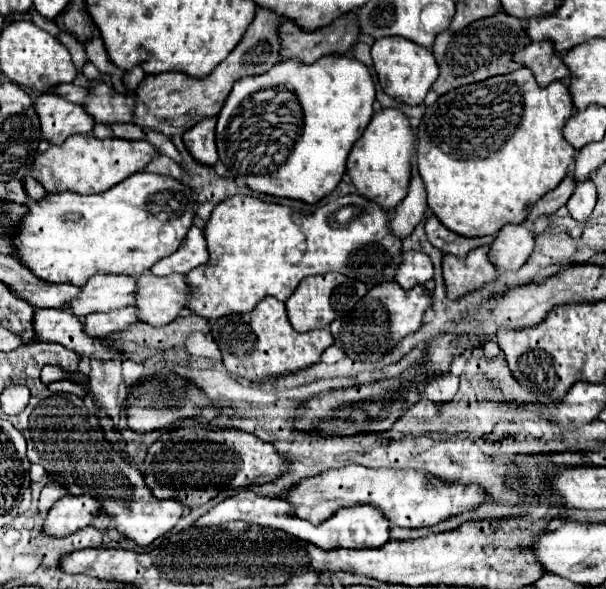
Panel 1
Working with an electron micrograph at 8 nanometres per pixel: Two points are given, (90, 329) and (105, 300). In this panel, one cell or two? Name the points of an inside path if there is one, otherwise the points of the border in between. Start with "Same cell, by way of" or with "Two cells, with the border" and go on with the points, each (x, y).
Two cells, with the border (81, 318), (86, 317), (86, 315), (90, 315), (90, 313), (108, 312), (116, 309), (122, 309), (122, 307), (135, 306)

